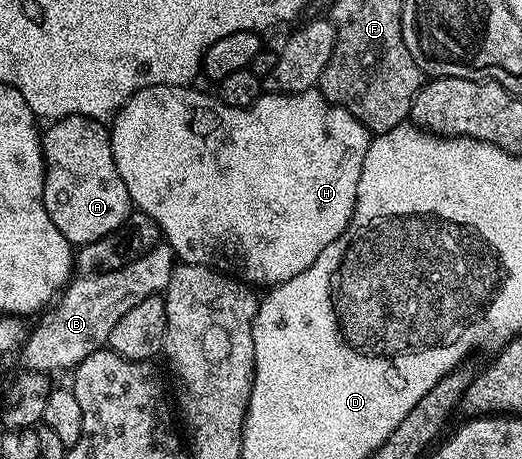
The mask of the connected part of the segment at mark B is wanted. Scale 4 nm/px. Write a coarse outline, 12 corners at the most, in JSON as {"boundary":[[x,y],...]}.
{"boundary":[[162,242],[119,270],[77,276],[32,325],[24,367],[72,370],[164,293]]}

